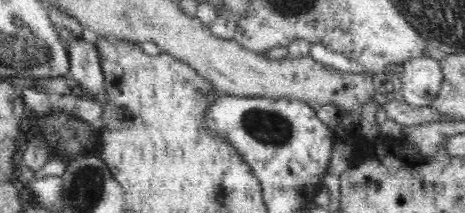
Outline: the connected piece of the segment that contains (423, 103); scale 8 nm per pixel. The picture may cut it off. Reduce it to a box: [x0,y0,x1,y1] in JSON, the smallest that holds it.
[401,55,443,107]

